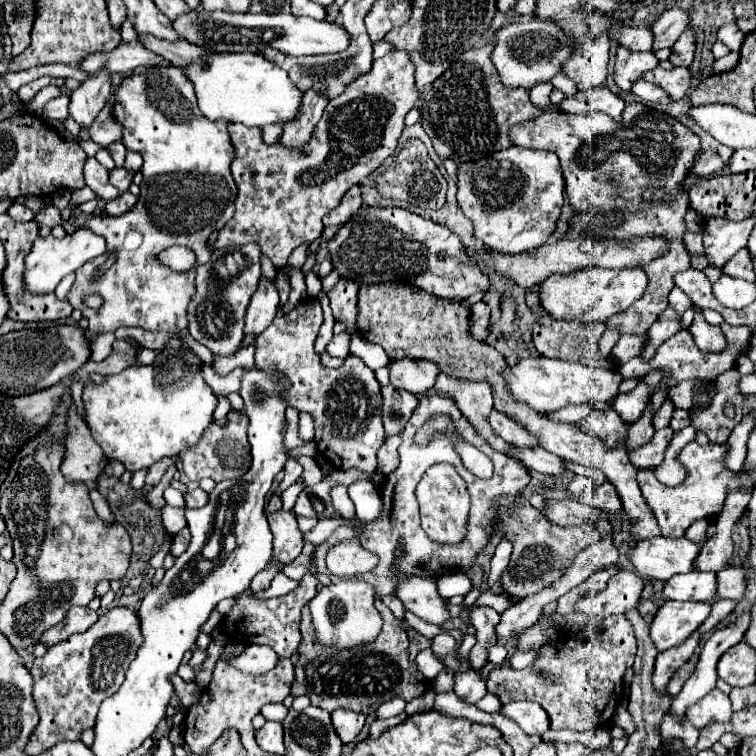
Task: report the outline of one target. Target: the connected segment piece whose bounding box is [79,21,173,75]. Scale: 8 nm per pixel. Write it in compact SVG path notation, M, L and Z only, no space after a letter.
M125 21L121 27L121 43L109 53L95 51L93 55L87 55L87 59L81 59L79 69L83 69L85 73L97 73L107 69L109 73L131 75L137 67L157 67L163 63L173 67L173 63L145 49L143 43L139 41L139 35L133 31L131 23Z

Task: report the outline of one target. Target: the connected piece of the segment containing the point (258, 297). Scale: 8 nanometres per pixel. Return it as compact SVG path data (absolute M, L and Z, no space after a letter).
M265 275L259 279L257 291L251 297L249 311L245 315L245 333L261 333L275 317L279 307L279 293L271 279Z

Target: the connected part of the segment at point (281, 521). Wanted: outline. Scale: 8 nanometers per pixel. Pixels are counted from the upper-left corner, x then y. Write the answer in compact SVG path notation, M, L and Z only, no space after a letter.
M277 511L269 515L269 525L273 531L273 555L283 565L293 563L303 549L303 535L297 527L293 511Z

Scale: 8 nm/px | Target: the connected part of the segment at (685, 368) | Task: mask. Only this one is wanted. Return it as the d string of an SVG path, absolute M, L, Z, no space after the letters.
M721 323L721 329L723 329L723 335L727 339L727 349L719 355L713 355L713 353L703 353L697 349L693 337L689 335L689 331L679 331L677 335L673 335L671 339L667 339L659 349L657 349L657 355L651 359L651 361L641 361L641 359L631 359L629 363L621 365L619 371L625 379L633 379L633 377L643 377L647 371L651 369L663 369L665 371L665 377L661 379L661 385L667 385L667 387L675 387L677 383L685 381L685 379L709 379L709 381L715 381L717 375L725 373L727 369L735 367L737 365L737 357L743 349L749 347L749 339L751 339L751 327L733 327L729 323Z

